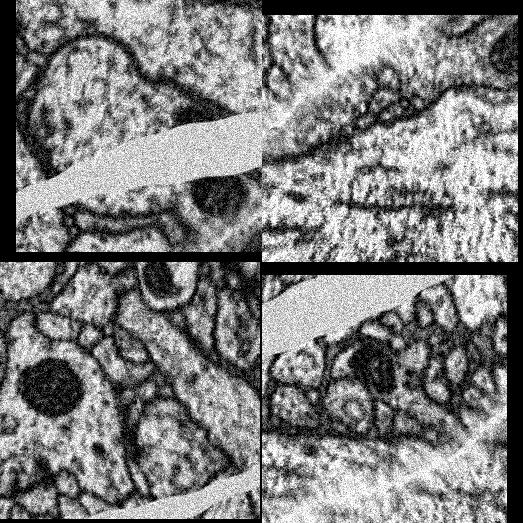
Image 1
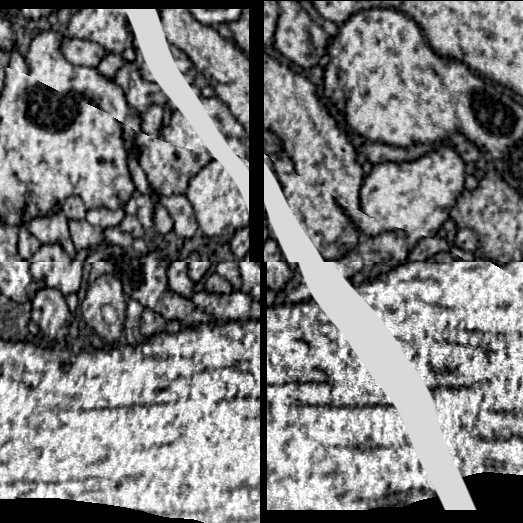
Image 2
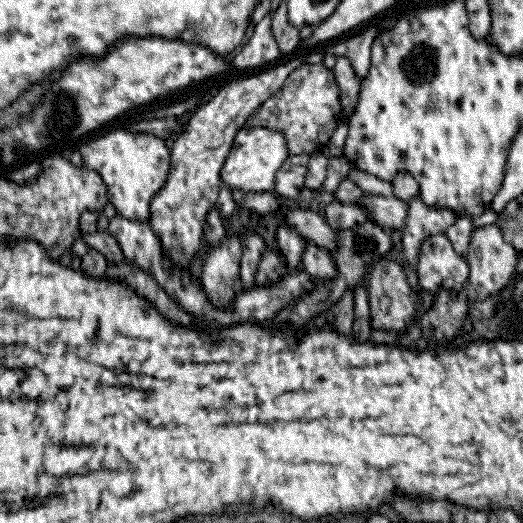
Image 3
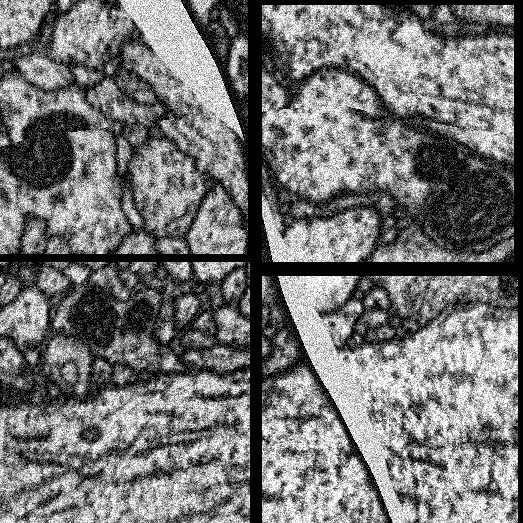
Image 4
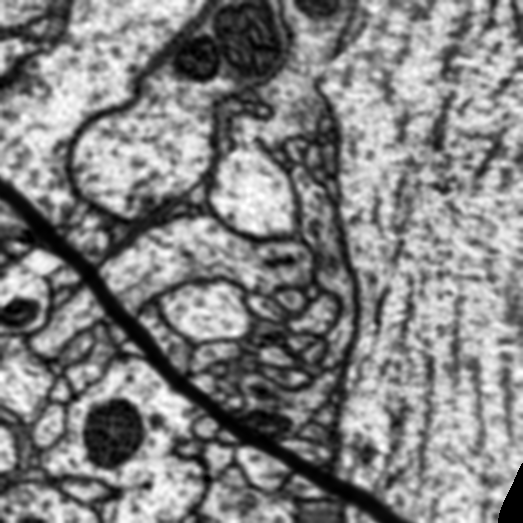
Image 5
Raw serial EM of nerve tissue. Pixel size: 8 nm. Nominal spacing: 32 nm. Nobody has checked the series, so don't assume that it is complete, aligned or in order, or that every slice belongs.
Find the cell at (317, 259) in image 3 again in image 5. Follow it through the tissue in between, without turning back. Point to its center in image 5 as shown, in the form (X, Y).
(291, 378)

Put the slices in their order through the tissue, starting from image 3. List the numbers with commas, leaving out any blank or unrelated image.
3, 2, 1, 5, 4

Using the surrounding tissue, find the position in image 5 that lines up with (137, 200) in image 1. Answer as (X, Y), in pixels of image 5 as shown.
(200, 130)

